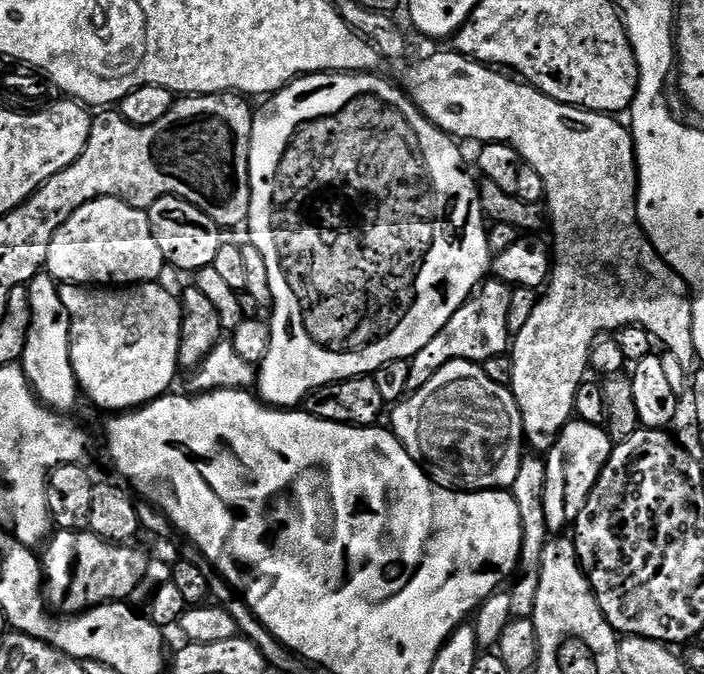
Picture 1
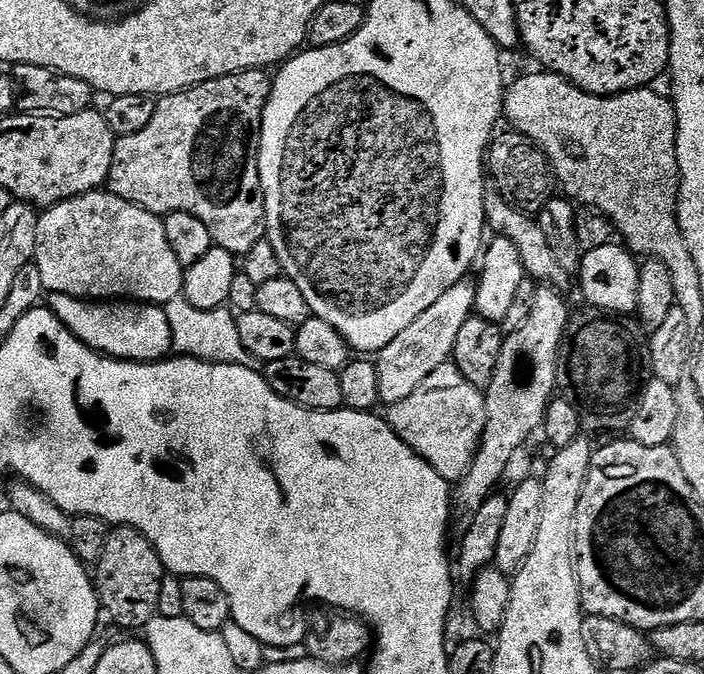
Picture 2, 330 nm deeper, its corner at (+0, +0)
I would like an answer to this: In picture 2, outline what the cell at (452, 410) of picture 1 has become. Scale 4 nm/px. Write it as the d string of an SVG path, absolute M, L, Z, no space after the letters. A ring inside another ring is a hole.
M449 362L434 370L434 374L430 374L430 378L426 378L426 382L422 382L422 386L418 386L418 390L410 394L410 398L402 398L402 402L391 405L387 412L388 425L396 431L398 438L402 438L406 446L414 449L442 479L459 482L467 474L468 467L472 465L476 451L480 448L480 440L484 436L486 406L484 392L471 385L454 363Z

